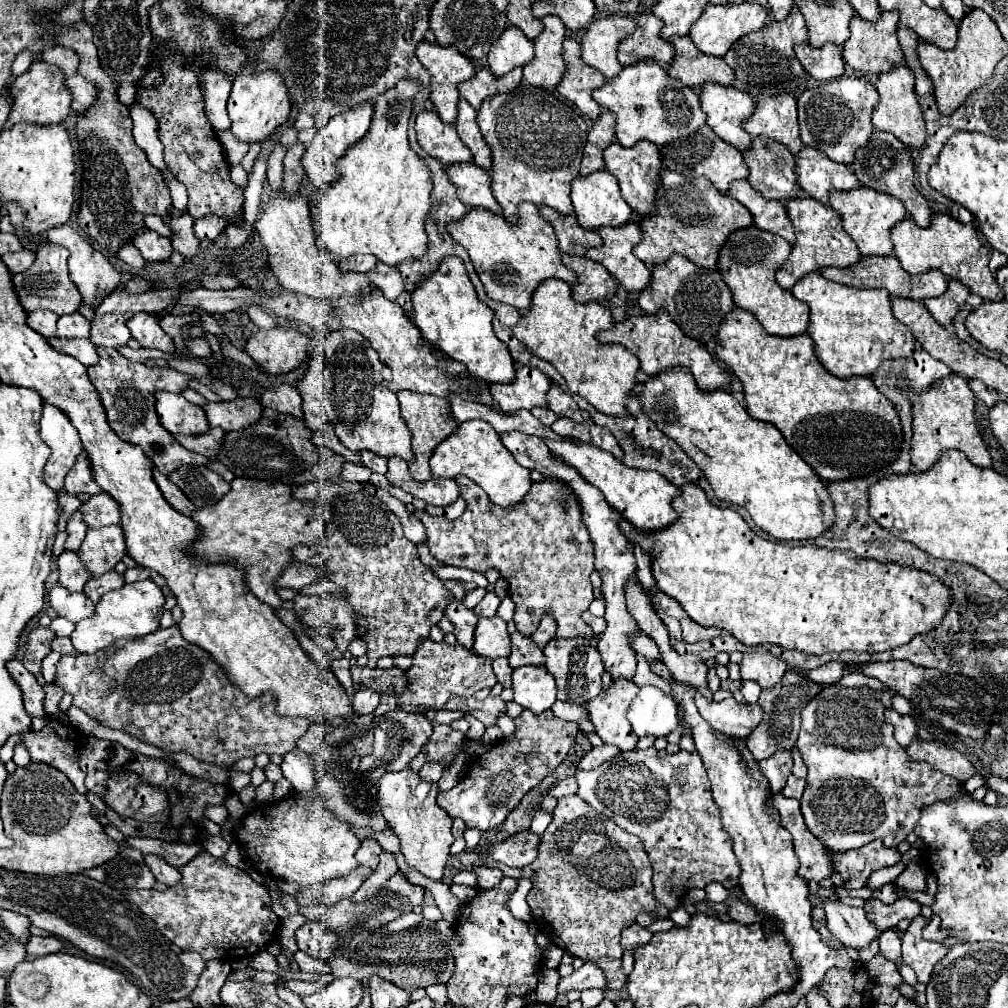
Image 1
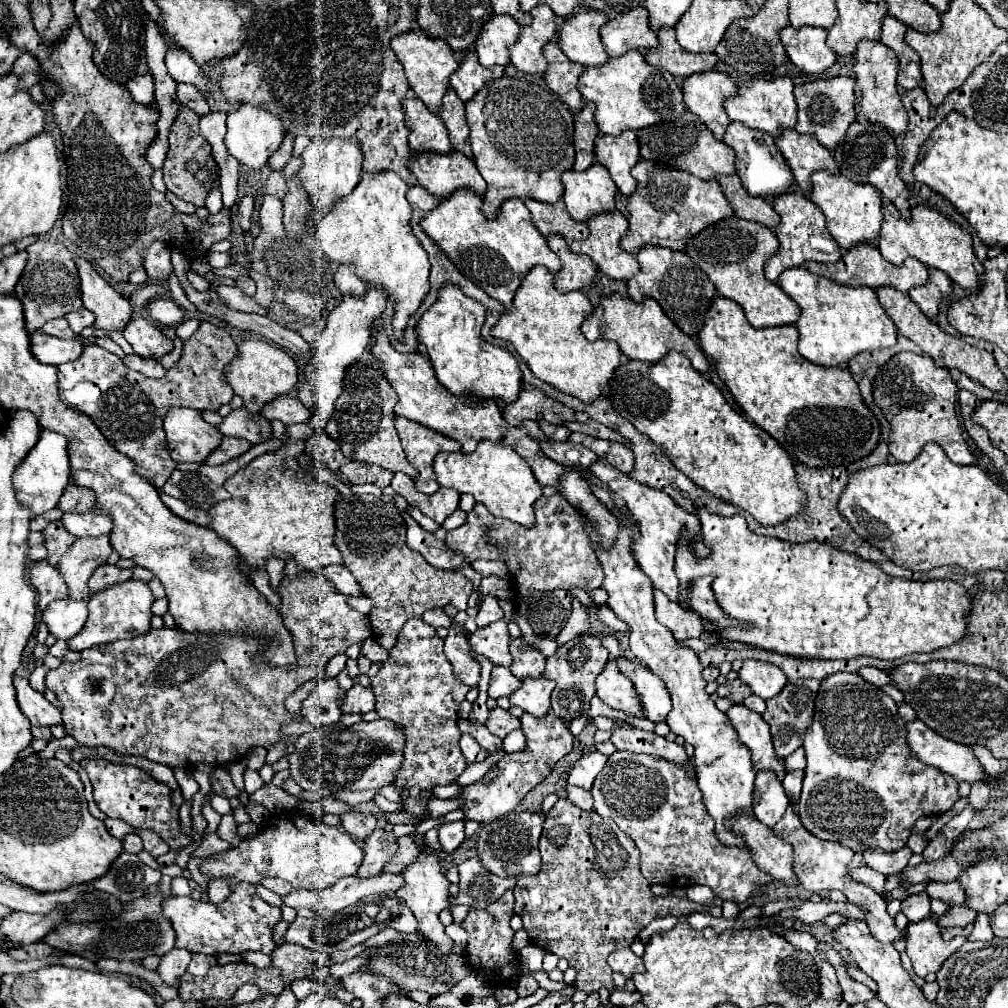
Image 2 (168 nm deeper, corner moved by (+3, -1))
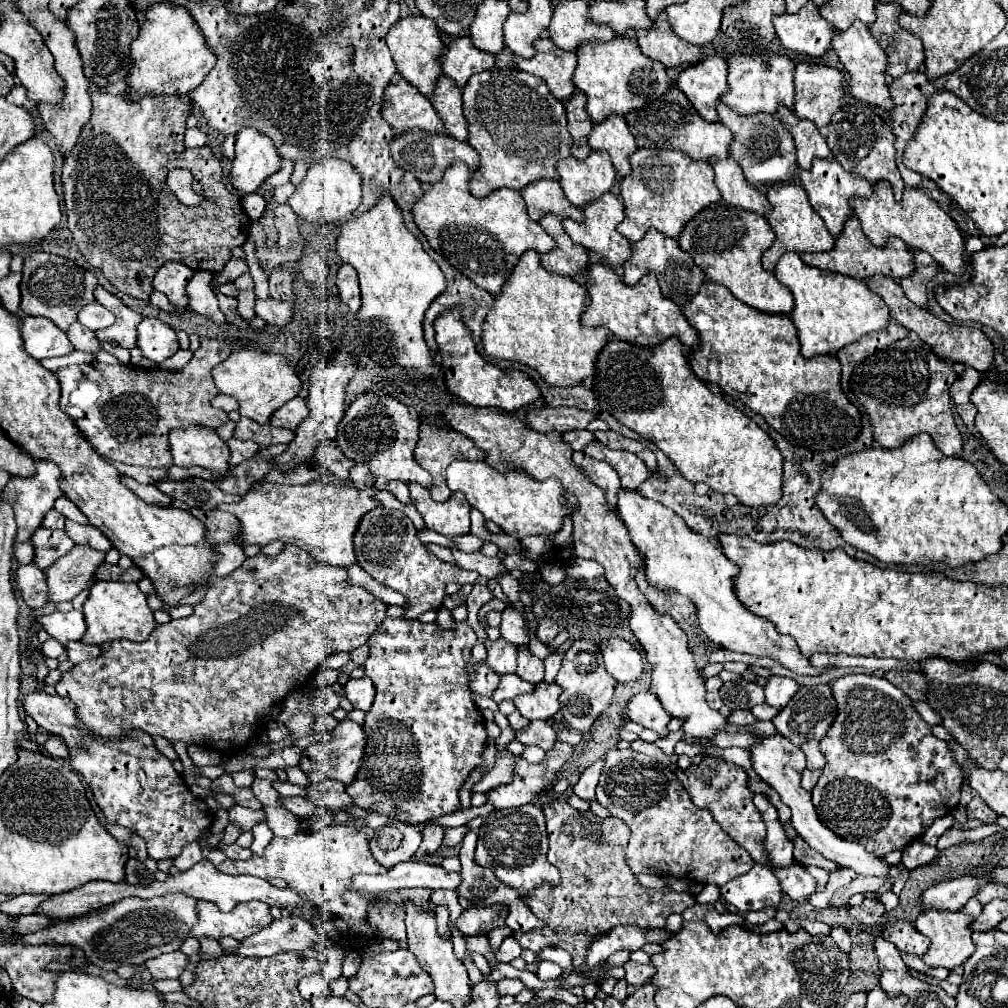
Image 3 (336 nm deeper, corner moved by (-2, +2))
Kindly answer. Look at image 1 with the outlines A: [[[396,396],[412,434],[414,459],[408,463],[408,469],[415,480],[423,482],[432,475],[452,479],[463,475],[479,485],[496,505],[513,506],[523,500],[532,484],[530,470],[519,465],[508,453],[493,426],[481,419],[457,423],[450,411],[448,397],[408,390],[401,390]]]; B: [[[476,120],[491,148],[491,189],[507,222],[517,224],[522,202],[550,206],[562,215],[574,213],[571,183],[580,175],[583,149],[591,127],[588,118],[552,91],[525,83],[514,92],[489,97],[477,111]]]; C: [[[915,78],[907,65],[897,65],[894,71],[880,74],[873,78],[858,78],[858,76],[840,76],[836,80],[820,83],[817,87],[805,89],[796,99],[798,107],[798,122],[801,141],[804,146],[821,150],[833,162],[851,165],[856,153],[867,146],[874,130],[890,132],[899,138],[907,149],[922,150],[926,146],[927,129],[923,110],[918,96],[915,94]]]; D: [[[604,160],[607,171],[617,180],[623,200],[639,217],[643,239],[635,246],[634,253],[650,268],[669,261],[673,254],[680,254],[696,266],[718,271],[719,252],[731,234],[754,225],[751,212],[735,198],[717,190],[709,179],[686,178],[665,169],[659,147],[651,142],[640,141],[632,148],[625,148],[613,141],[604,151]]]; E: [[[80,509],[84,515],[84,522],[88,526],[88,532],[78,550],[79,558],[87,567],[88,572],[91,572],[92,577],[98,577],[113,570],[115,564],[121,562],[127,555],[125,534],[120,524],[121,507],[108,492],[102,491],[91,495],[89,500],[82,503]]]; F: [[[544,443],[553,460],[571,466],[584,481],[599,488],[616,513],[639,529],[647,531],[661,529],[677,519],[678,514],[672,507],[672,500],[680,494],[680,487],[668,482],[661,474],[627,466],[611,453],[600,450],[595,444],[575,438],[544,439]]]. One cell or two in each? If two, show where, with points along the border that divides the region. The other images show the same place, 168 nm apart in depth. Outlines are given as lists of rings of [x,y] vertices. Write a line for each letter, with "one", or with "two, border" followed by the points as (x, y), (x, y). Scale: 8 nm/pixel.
A: two, border (458, 423), (454, 431), (448, 434), (432, 450), (428, 460), (432, 474)
B: one
C: two, border (873, 80), (873, 85), (879, 97), (878, 104), (871, 115), (872, 125), (875, 128)
D: two, border (664, 168), (660, 176), (655, 198), (655, 213), (640, 221)
E: two, border (119, 524), (112, 523), (88, 529)
F: one

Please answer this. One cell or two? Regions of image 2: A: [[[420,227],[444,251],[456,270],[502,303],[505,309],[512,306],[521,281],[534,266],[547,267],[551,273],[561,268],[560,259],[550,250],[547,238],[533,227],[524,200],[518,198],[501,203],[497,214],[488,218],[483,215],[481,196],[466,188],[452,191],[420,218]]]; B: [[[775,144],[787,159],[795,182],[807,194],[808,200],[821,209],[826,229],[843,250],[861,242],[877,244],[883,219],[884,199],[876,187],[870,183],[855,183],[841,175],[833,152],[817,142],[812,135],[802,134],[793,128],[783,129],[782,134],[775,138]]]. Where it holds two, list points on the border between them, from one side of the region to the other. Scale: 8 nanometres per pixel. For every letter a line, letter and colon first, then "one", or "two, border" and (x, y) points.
A: one
B: two, border (838, 173), (822, 169), (816, 170), (809, 177), (811, 186), (807, 193)

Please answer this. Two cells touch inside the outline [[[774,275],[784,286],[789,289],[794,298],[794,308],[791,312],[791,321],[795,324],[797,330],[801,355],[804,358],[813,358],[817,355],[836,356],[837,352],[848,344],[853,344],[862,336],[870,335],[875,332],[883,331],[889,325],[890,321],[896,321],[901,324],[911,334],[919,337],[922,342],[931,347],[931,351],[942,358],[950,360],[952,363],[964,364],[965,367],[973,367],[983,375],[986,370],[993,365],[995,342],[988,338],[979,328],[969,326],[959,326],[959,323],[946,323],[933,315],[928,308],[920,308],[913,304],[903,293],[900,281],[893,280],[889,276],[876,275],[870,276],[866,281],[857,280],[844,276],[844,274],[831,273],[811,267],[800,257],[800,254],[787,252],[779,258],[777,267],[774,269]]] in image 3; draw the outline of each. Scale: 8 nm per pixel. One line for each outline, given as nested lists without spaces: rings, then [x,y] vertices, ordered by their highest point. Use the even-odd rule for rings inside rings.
[[[783,254],[777,262],[774,275],[794,298],[790,317],[795,324],[804,358],[836,356],[841,348],[853,344],[862,336],[883,331],[892,321],[887,304],[870,290],[867,281],[811,267],[803,262],[800,254]]]
[[[876,275],[870,276],[867,280],[870,290],[873,290],[889,308],[892,321],[901,324],[911,334],[919,337],[922,342],[931,347],[931,351],[942,358],[943,360],[950,360],[952,363],[964,364],[965,367],[973,367],[983,375],[986,370],[993,365],[995,342],[988,338],[979,328],[969,326],[959,326],[959,323],[946,323],[933,315],[928,308],[920,308],[913,304],[907,296],[903,293],[900,286],[900,281],[893,280],[889,276]]]

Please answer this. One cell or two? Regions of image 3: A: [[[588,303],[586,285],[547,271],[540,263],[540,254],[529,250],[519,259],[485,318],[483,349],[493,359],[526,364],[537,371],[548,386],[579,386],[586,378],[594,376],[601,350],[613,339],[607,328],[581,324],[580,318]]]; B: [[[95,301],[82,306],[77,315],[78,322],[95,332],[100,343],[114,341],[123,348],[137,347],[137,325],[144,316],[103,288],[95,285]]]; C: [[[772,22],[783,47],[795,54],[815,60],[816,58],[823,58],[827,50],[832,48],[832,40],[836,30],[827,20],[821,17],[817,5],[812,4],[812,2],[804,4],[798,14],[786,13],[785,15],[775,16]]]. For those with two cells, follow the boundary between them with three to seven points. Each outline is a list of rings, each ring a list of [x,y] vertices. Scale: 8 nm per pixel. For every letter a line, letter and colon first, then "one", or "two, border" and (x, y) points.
A: one
B: two, border (95, 301), (100, 303), (114, 316), (112, 323), (95, 332)
C: one

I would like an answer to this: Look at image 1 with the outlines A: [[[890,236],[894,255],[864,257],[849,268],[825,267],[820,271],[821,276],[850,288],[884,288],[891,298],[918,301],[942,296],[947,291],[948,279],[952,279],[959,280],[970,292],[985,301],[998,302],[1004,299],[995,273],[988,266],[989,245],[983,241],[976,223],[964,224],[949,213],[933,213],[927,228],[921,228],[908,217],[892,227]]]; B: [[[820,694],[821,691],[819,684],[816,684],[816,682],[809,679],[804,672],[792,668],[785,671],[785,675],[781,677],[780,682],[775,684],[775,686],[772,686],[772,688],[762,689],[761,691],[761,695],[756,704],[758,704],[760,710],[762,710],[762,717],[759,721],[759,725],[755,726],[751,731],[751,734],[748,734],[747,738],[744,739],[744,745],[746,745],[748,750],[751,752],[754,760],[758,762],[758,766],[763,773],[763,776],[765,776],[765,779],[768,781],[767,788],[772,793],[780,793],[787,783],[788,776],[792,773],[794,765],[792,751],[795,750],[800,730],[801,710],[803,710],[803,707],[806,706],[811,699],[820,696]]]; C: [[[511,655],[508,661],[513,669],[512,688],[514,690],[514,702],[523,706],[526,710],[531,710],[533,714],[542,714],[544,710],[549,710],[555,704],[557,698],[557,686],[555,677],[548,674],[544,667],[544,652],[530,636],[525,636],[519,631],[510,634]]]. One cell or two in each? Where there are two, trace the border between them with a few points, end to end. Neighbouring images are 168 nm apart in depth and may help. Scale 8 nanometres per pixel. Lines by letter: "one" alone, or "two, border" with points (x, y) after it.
A: two, border (895, 254), (900, 265), (909, 273), (919, 274), (931, 269), (939, 269), (948, 278)
B: two, border (792, 750), (777, 750), (758, 763)
C: two, border (543, 666), (528, 664), (520, 665), (513, 669)

